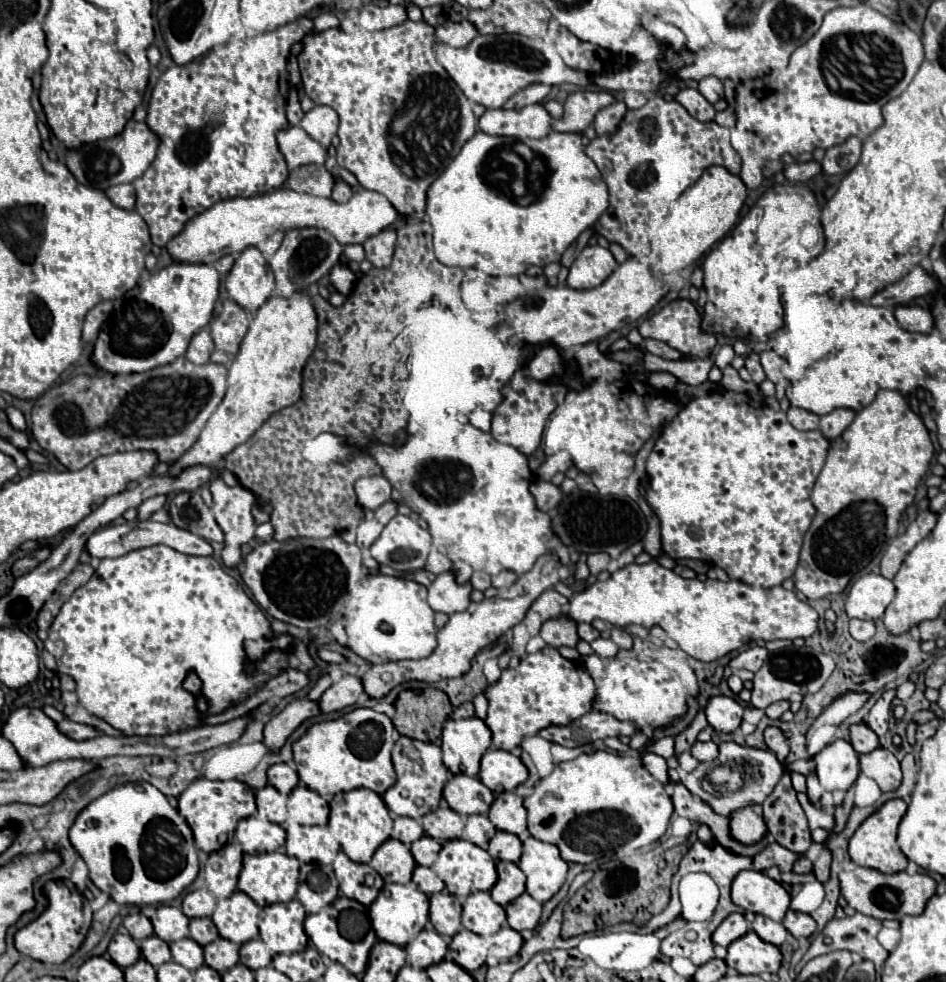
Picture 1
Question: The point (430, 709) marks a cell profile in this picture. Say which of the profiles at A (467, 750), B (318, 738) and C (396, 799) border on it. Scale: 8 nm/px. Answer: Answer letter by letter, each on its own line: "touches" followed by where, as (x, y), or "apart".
A: touches (442, 726)
B: touches (393, 725)
C: touches (417, 739)

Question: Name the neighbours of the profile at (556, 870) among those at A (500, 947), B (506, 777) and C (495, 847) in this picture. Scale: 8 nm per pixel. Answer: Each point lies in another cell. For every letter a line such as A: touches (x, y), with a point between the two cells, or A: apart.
A: apart
B: apart
C: touches (521, 850)

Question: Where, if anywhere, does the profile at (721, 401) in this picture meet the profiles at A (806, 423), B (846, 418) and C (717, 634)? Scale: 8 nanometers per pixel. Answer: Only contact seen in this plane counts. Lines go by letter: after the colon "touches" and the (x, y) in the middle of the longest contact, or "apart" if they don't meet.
A: touches (795, 427)
B: touches (823, 436)
C: touches (753, 587)

